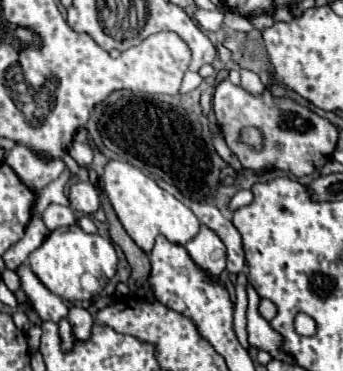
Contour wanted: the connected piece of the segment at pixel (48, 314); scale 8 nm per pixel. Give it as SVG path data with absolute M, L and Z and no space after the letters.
M22 266L16 270L20 280L22 280L22 290L28 294L34 310L42 320L50 322L60 322L62 318L68 318L68 308L62 298L52 294L32 272L28 266Z

